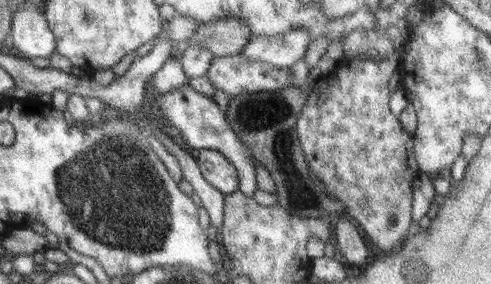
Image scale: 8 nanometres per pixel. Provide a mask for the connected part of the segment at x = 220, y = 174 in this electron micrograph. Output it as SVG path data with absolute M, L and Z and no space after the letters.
M202 149L195 153L203 177L223 194L238 190L238 168L220 151Z

